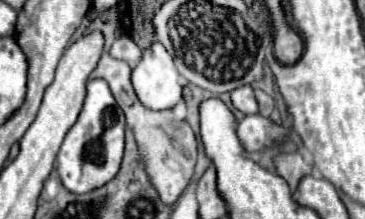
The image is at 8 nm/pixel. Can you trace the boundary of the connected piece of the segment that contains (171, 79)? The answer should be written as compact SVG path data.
M158 41L144 51L142 61L132 69L132 85L148 109L172 109L182 101L180 73L170 53Z

